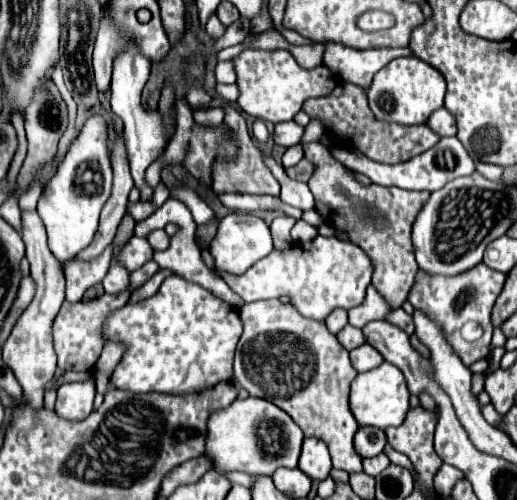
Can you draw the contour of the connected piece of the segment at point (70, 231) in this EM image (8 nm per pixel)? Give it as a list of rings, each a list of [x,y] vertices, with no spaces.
[[[91,116],[81,134],[73,140],[65,160],[61,162],[57,174],[45,186],[37,212],[47,230],[49,250],[59,262],[73,260],[83,248],[87,248],[97,232],[99,212],[107,198],[111,196],[111,162],[107,150],[107,124],[103,116]]]

